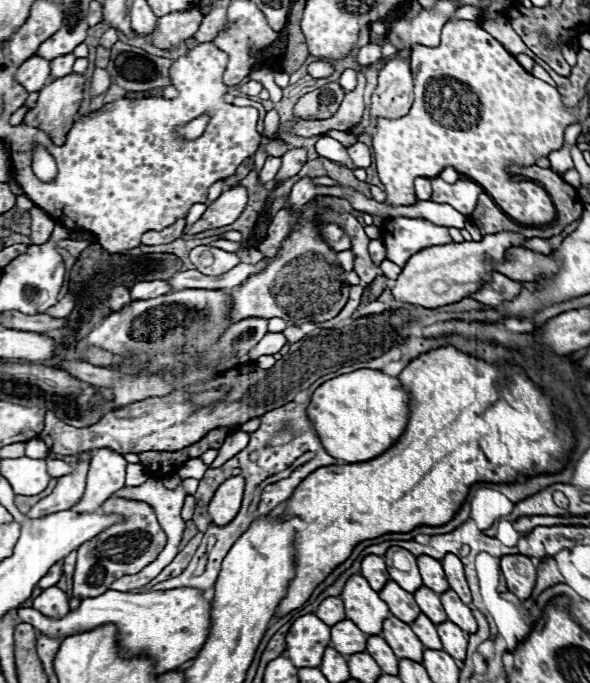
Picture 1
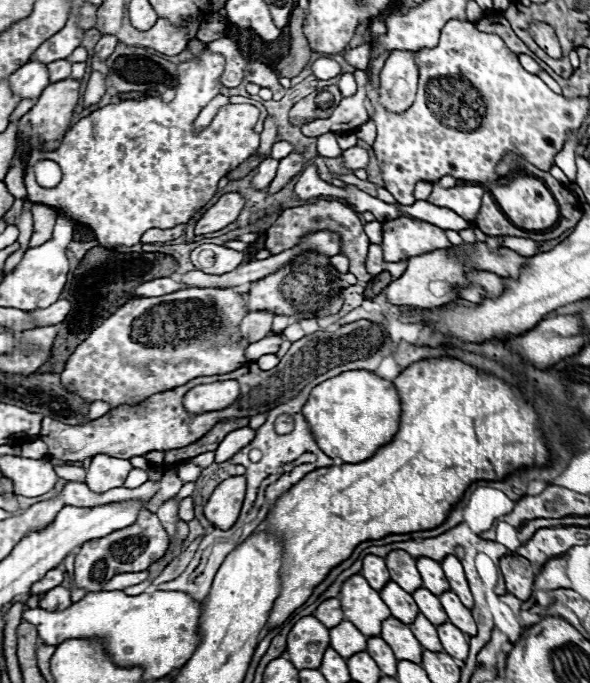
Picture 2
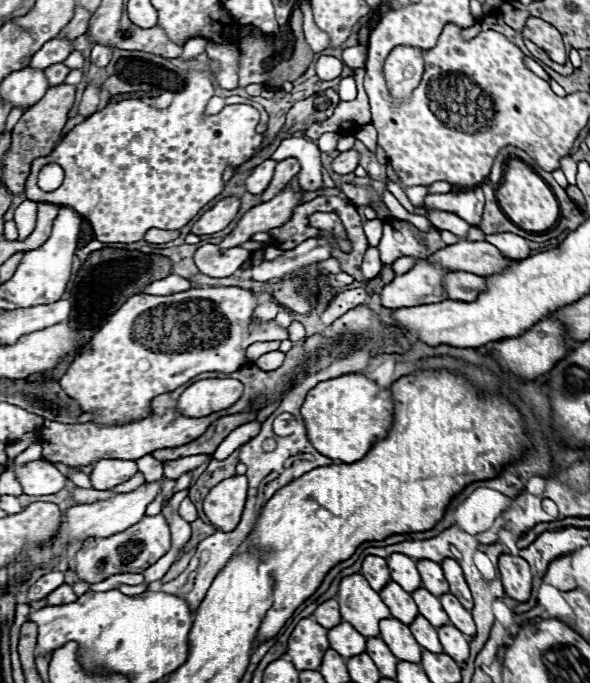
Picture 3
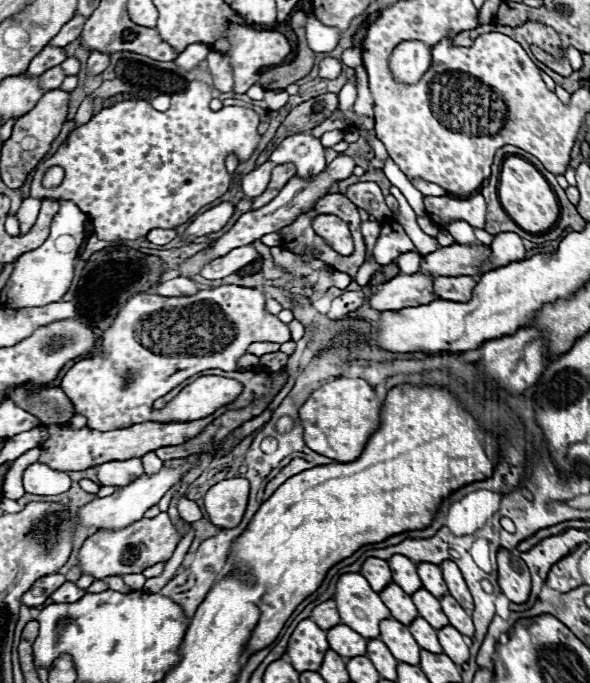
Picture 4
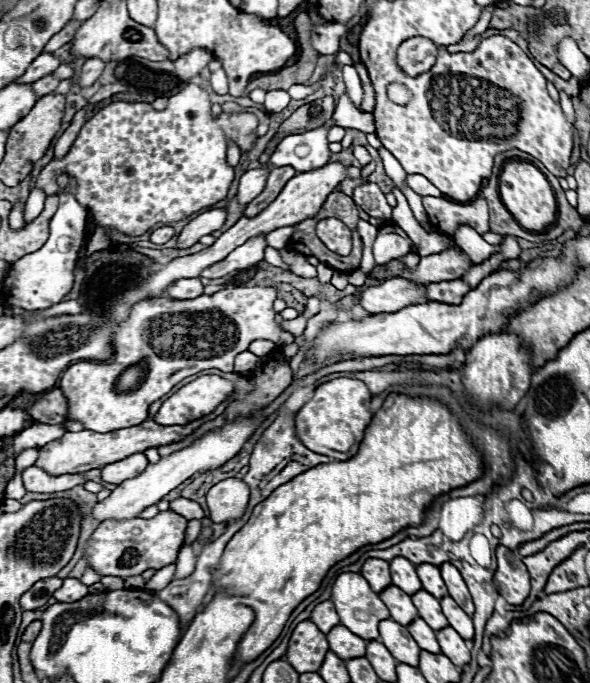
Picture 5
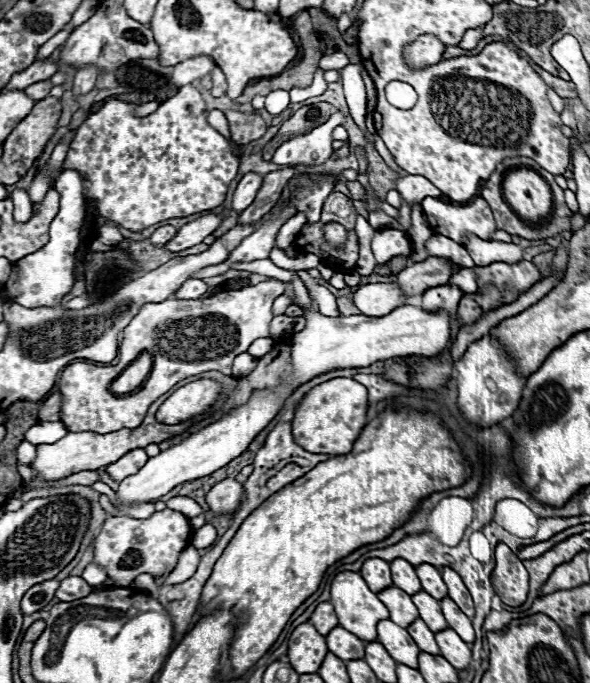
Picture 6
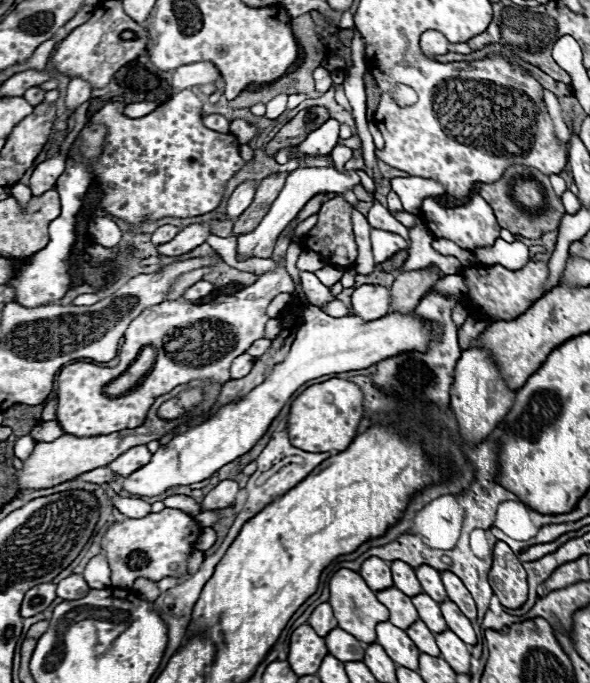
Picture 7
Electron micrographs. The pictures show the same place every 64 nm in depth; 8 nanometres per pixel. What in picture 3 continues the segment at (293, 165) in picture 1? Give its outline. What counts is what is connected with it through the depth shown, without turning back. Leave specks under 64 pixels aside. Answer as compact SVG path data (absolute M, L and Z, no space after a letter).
M288 158L288 160L282 160L276 164L276 170L274 170L274 178L272 182L268 184L268 188L262 192L260 196L260 202L266 202L266 200L272 200L300 170L300 164L296 158Z

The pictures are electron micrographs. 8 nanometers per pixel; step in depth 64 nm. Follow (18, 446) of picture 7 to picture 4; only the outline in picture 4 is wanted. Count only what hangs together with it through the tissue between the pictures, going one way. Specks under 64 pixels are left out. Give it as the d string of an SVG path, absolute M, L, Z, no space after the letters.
M32 448L28 452L24 452L20 458L16 458L4 478L4 486L2 486L2 496L4 498L10 498L10 500L18 500L24 496L24 488L22 488L22 472L38 462L38 456L40 456L40 448Z

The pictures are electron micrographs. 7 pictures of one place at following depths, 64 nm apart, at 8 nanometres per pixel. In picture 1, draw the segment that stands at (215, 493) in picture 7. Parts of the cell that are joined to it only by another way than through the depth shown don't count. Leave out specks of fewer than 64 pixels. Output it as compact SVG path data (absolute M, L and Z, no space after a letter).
M232 476L232 478L224 480L208 504L208 516L212 518L212 522L222 526L222 524L228 524L230 520L234 520L234 516L238 514L240 504L242 504L242 494L244 494L242 476Z

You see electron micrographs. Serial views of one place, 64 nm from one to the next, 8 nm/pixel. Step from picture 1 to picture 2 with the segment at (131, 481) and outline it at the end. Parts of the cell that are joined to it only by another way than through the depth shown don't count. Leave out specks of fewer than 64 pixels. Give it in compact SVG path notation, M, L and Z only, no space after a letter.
M133 468L124 482L123 487L125 488L137 488L148 480L148 474L139 468Z

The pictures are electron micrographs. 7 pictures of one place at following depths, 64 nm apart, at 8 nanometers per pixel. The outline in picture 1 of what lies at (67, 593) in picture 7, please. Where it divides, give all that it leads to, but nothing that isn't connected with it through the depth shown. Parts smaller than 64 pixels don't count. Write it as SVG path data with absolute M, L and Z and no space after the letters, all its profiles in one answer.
M58 586L54 588L46 588L36 600L34 600L34 608L50 618L60 618L64 614L70 612L68 606L68 596L64 590L60 590Z

